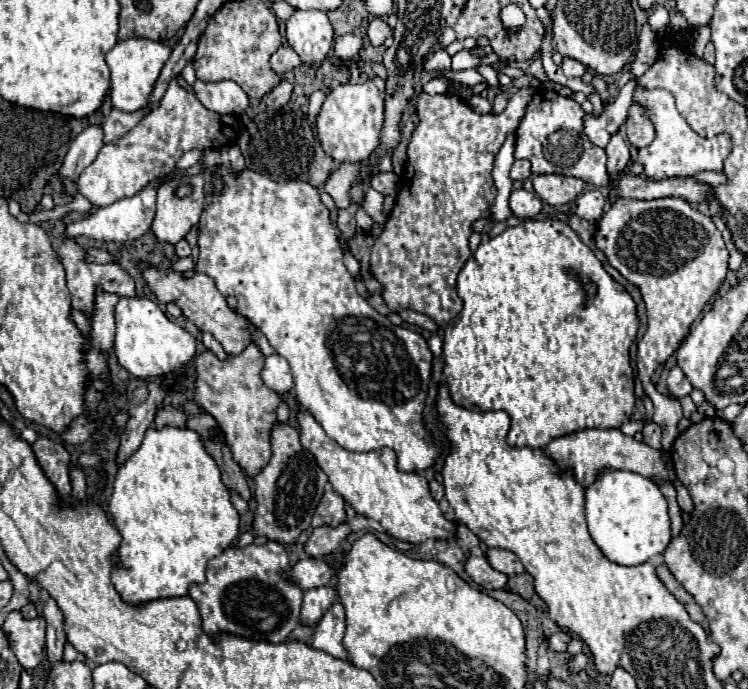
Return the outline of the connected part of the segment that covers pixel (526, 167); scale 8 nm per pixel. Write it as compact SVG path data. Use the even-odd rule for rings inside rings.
M516 160L514 166L512 166L512 172L510 172L510 178L512 180L530 178L530 164L528 164L528 160Z

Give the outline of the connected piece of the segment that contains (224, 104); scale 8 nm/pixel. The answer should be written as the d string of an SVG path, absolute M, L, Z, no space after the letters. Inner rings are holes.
M234 80L220 82L194 82L198 100L212 112L218 114L240 114L248 108L248 94Z

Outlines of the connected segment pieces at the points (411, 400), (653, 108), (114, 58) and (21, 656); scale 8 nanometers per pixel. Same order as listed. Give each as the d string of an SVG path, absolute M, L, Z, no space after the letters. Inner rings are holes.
M212 166L206 170L206 202L204 202L204 212L200 218L200 236L198 236L198 246L200 246L200 256L196 262L196 272L202 272L206 276L210 276L216 282L216 288L220 290L220 294L230 296L234 294L240 302L240 314L246 316L248 320L252 320L258 330L268 338L268 342L272 344L272 348L288 360L290 364L290 372L292 372L292 380L294 380L294 394L296 400L300 404L300 408L308 410L318 424L324 428L324 432L336 440L342 448L352 450L352 452L370 452L370 450L378 450L378 448L392 448L396 452L396 460L398 460L398 470L402 472L418 472L418 470L426 470L434 464L436 456L440 454L440 448L434 444L430 432L424 428L422 424L422 410L424 410L424 400L426 400L426 390L428 390L428 378L432 372L432 352L426 344L426 340L402 326L394 326L386 316L380 316L354 288L354 278L350 276L350 272L344 266L344 252L340 248L338 242L338 228L330 222L330 212L326 206L322 206L320 202L320 194L314 186L310 186L308 182L300 182L300 180L290 180L290 182L274 182L264 174L252 172L252 170L244 170L238 176L230 176L228 170L224 166ZM212 172L220 172L220 176L226 182L226 188L220 196L210 194L212 182L210 176Z
M636 86L632 102L640 104L644 108L646 116L652 120L654 130L656 130L656 136L654 136L652 144L640 148L636 158L634 158L634 162L642 164L644 174L648 178L652 178L652 180L666 180L666 178L674 178L674 176L698 174L698 172L704 172L704 170L722 172L724 158L732 150L732 140L728 140L728 136L724 136L724 134L714 136L714 138L696 136L696 132L692 132L688 122L676 110L672 92L668 92L664 88L648 90L648 88Z
M128 38L124 42L118 42L106 54L106 62L112 72L112 88L110 88L112 106L122 112L138 112L138 110L148 108L148 98L162 72L162 66L170 58L170 52L172 50L168 46L146 40L146 38Z
M10 612L4 620L4 632L8 634L10 648L14 650L18 662L26 670L34 670L44 662L46 624L42 616L24 620L18 616L18 612Z

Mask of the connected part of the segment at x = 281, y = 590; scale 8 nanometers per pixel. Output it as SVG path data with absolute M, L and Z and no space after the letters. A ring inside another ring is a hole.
M268 542L264 546L246 546L246 548L236 548L230 546L224 550L220 556L212 558L206 568L206 582L204 584L192 584L188 590L188 596L196 602L202 618L202 628L208 636L216 634L232 634L248 640L264 640L270 644L280 644L284 642L290 632L298 626L300 622L300 606L302 606L302 590L296 588L292 582L284 580L280 572L284 568L290 568L286 550L278 542Z

